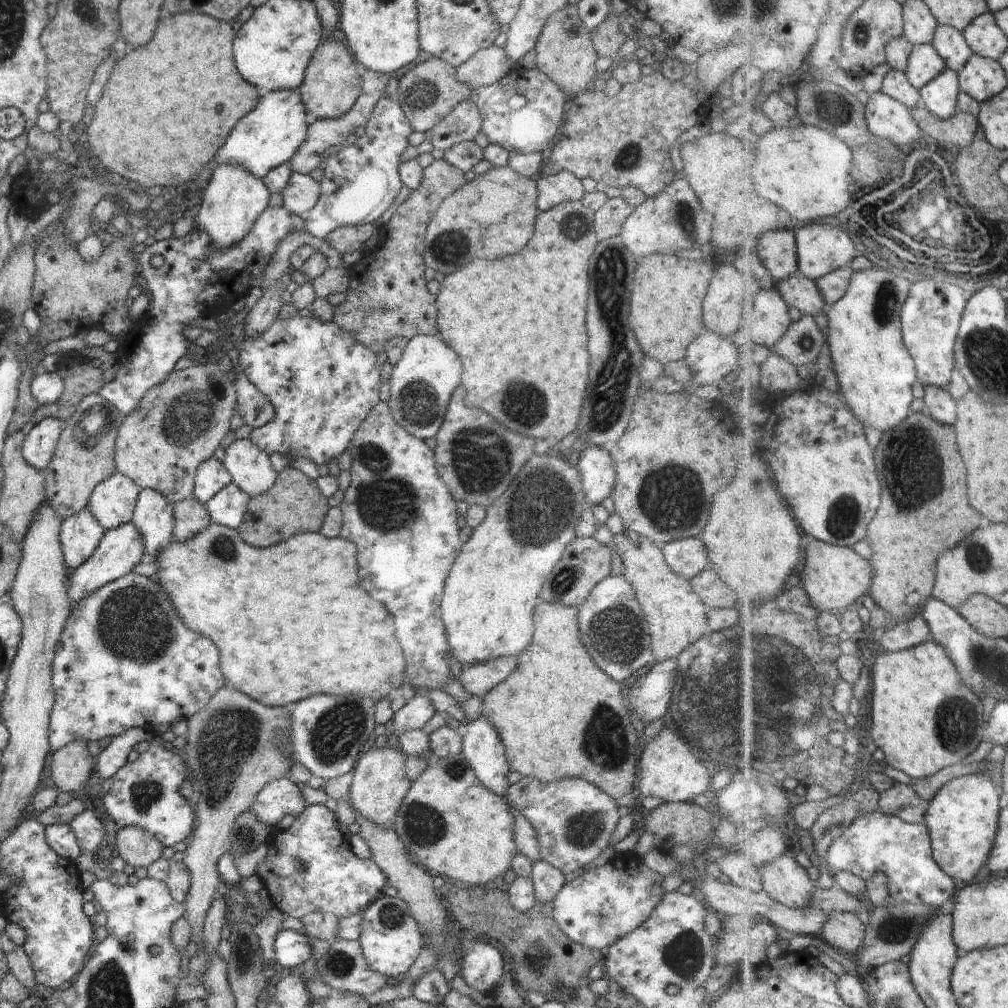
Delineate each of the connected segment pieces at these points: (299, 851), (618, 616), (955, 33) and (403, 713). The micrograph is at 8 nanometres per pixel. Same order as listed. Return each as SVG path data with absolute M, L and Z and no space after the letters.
M308 805L285 830L273 829L268 852L255 874L269 891L274 907L300 919L311 912L347 917L362 912L388 885L371 859L358 858L339 829L336 815L325 805Z
M624 575L601 580L577 608L579 633L590 658L612 680L623 683L647 664L656 661L646 615L637 601L632 585Z
M940 25L933 45L947 60L948 67L960 73L967 67L975 50L968 42L965 31L950 25Z
M416 694L394 713L389 731L397 735L402 731L421 729L436 712L431 699Z

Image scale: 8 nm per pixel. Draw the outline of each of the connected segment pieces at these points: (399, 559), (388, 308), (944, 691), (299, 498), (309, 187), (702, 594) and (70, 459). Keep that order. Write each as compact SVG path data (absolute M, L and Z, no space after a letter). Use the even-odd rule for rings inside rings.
M378 401L368 411L368 416L360 423L360 428L353 434L352 440L350 441L349 452L350 456L352 456L352 464L349 470L351 480L345 491L344 500L339 506L343 518L340 536L354 542L354 544L358 546L358 568L360 568L360 570L358 570L358 576L360 576L360 586L362 586L364 590L370 588L368 594L370 594L372 598L376 598L378 602L382 602L382 604L386 606L386 610L392 614L397 639L402 647L405 661L407 662L405 664L405 670L408 674L407 676L410 678L412 688L414 688L414 690L418 687L441 690L447 678L452 676L446 660L450 650L446 629L441 617L441 600L442 594L444 594L444 578L446 578L446 574L448 574L450 564L454 562L454 554L460 552L463 545L458 537L459 529L456 525L456 522L458 522L457 501L452 498L450 491L439 477L434 450L428 447L423 440L410 436L400 425L394 422L389 404L386 401ZM404 596L408 598L408 602L410 602L412 606L404 606Z
M445 159L423 168L422 184L410 191L388 223L380 226L377 246L348 268L351 281L344 292L346 300L334 307L332 321L375 355L384 351L384 344L394 336L411 339L419 334L434 336L439 332L436 296L428 293L424 278L425 234L442 201L466 183L464 173Z
M938 641L925 642L914 648L905 651L883 652L874 656L869 666L873 670L873 691L872 691L872 739L877 747L879 747L886 756L887 762L898 770L907 773L912 779L931 777L933 774L939 773L943 768L959 765L966 762L967 758L979 748L984 742L984 730L989 727L986 712L984 712L984 702L982 697L976 694L967 684L964 684L963 676L960 674L959 668L948 654L947 648Z
M288 466L277 473L276 482L270 490L250 497L244 520L238 528L239 535L249 545L258 548L271 547L284 542L290 537L296 536L298 533L318 533L329 509L329 499L319 491L316 481L308 478L308 476L298 469Z
M291 173L288 184L281 193L283 205L292 214L302 216L316 204L320 185L310 175Z
M703 570L690 579L692 590L707 608L728 608L736 604L736 594L714 570Z
M90 393L80 401L73 414L64 421L64 427L56 443L52 460L43 470L46 501L53 506L62 520L86 507L96 485L117 472L114 460L115 440L119 426L124 422L124 419L124 414L106 402L98 393Z

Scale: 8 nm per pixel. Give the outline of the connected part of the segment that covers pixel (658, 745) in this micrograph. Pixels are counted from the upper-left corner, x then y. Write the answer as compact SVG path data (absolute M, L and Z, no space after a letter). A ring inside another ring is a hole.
M664 728L645 745L639 758L639 788L644 796L659 796L667 802L692 802L698 794L708 794L721 780L704 762L704 756L696 756L672 730Z

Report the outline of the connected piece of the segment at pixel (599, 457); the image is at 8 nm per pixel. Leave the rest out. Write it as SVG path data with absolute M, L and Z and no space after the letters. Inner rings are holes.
M588 445L576 462L586 502L592 506L611 496L615 466L606 447Z

